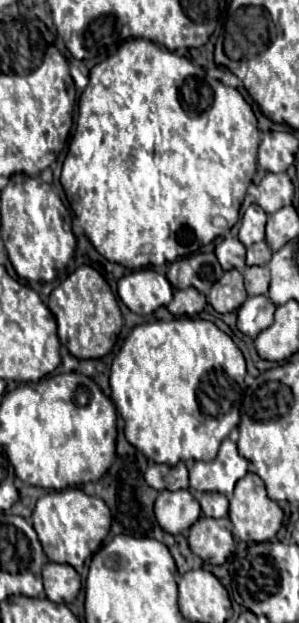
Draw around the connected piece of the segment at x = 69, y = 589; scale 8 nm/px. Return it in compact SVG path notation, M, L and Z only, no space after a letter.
M47 563L43 569L43 585L51 601L71 603L81 589L81 577L71 565Z

